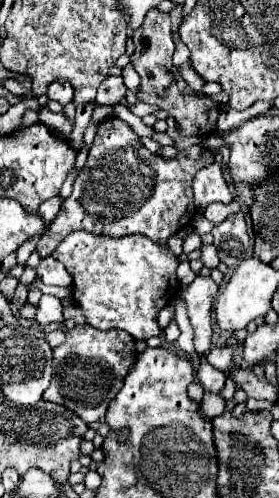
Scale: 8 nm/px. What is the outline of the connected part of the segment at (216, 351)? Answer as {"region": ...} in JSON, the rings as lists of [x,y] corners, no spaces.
{"region":[[[225,346],[225,348],[211,348],[207,352],[207,362],[217,368],[217,370],[225,370],[231,364],[231,356],[233,356],[233,348]]]}

